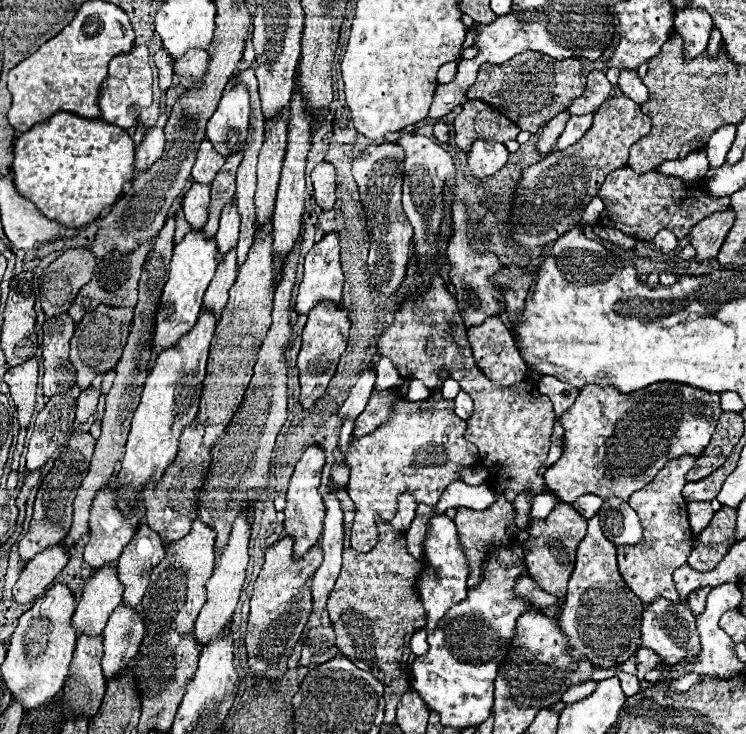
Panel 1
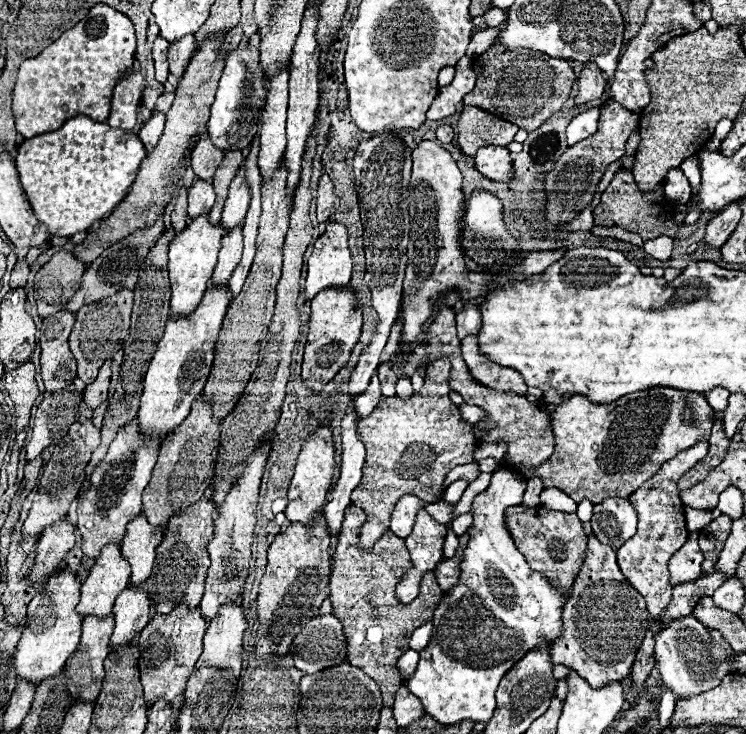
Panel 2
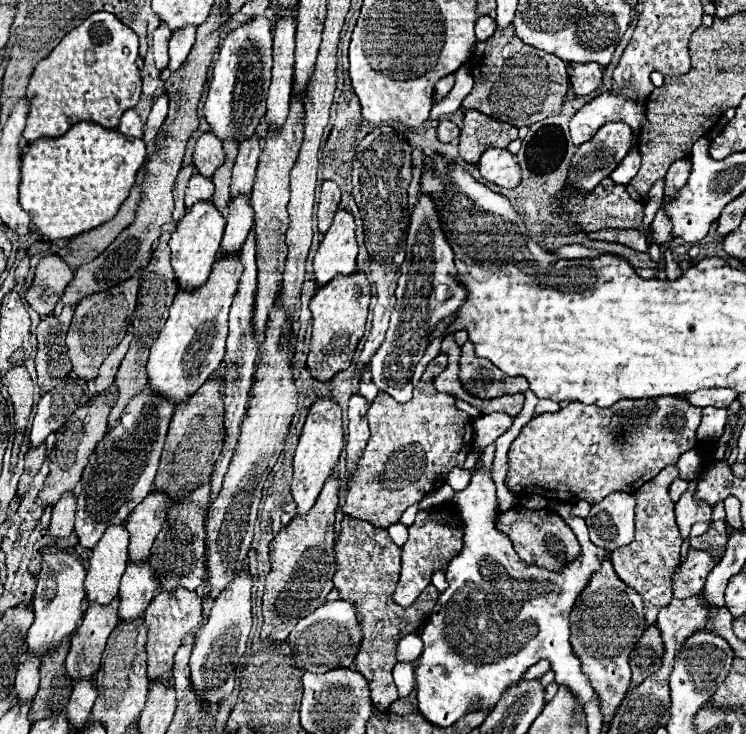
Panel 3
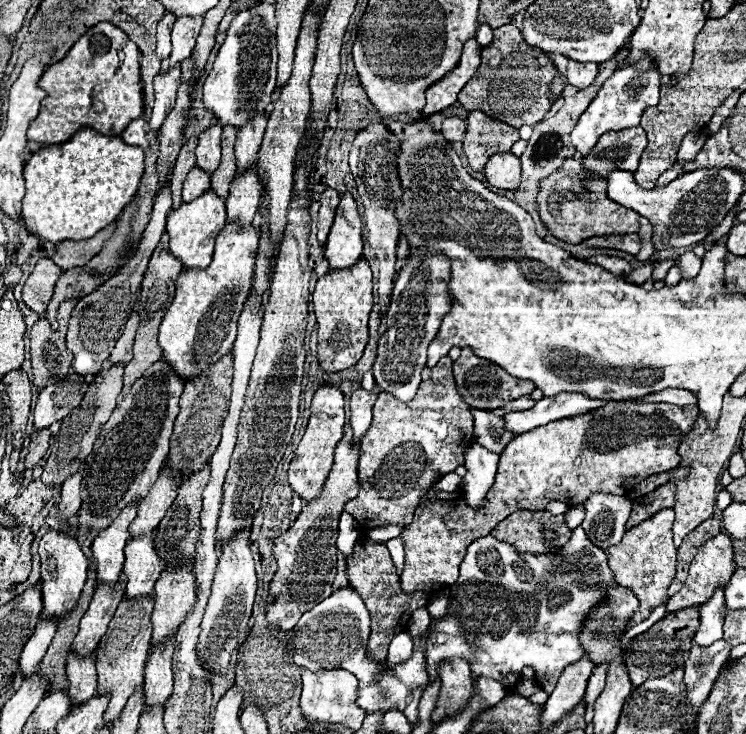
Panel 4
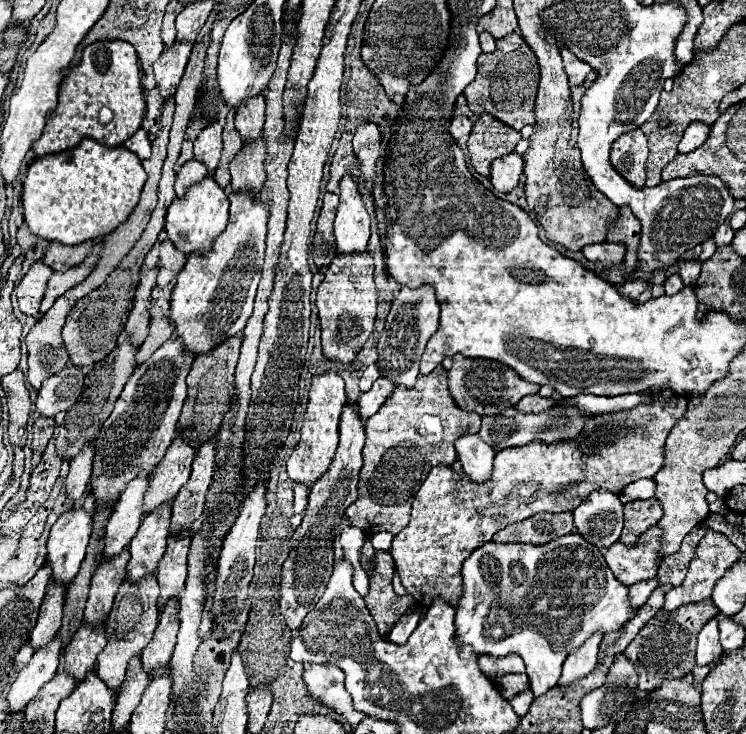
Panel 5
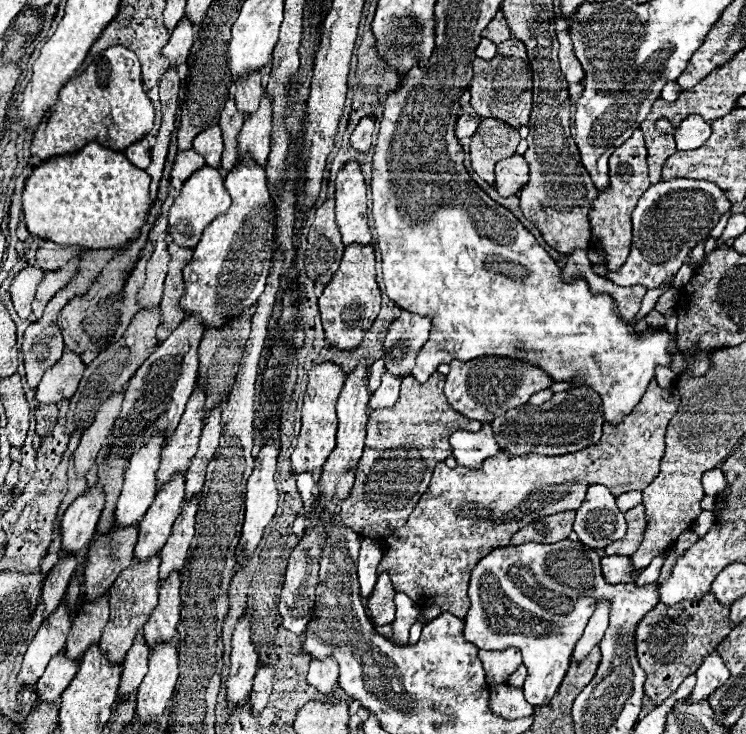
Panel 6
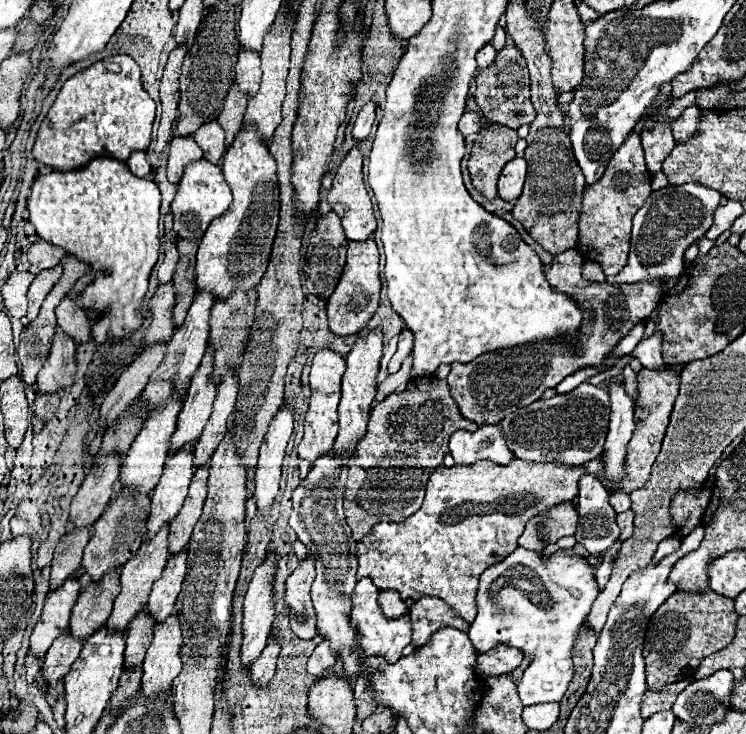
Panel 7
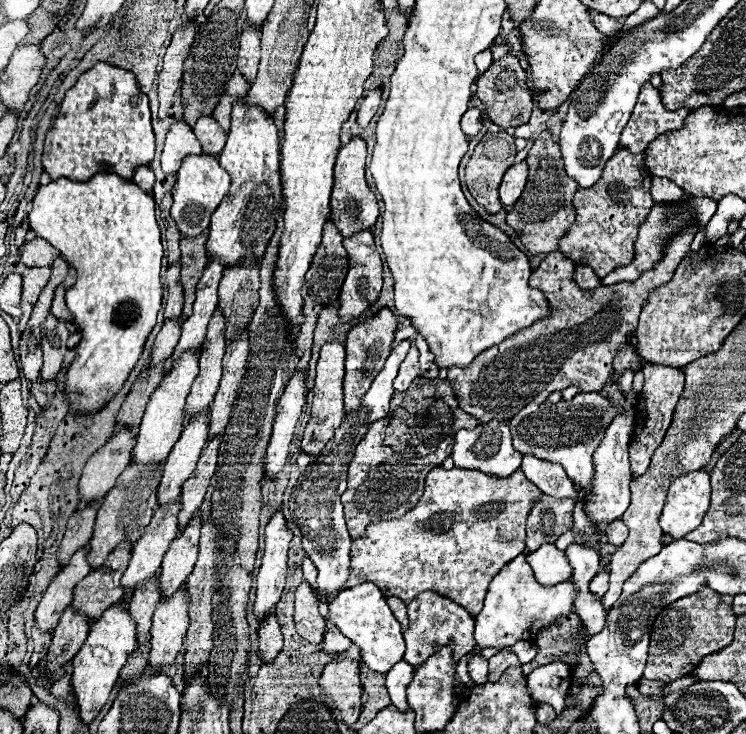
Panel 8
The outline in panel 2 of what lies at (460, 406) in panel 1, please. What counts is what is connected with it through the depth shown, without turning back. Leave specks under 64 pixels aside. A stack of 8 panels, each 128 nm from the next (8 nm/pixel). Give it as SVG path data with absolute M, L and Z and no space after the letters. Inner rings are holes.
M464 404L460 408L462 412L462 418L470 424L480 424L480 430L488 430L490 428L490 420L488 416L484 416L484 410L482 408L476 408L476 406L470 406L470 404Z

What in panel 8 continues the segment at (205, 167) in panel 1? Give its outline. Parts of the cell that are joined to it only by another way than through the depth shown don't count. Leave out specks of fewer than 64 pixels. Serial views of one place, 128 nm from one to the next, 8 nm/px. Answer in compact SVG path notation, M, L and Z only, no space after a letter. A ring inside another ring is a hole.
M204 116L196 122L194 134L202 144L202 150L210 156L218 156L226 142L226 132L220 128L220 124L212 116Z

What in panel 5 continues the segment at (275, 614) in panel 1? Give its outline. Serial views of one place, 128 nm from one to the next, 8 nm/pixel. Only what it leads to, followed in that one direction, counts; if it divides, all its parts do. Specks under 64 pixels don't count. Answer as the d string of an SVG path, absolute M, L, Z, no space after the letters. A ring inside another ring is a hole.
M344 406L340 416L340 442L338 450L332 458L328 472L316 480L310 488L308 508L302 518L302 524L290 538L290 556L282 566L282 582L280 582L280 612L286 618L290 630L296 630L304 616L316 606L320 596L326 590L332 564L334 564L334 540L340 530L340 522L344 510L358 498L358 474L362 468L362 448L366 442L364 422L354 406Z

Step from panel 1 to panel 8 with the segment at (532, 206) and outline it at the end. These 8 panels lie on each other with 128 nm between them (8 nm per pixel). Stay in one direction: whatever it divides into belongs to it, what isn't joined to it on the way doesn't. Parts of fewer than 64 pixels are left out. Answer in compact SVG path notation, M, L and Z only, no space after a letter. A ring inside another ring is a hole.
M618 150L604 166L598 184L574 194L572 204L576 210L576 220L564 238L560 238L558 250L568 256L568 260L574 260L576 266L590 266L600 278L618 266L630 264L634 258L638 228L654 206L650 196L650 182L652 174L648 174L644 168L642 154Z

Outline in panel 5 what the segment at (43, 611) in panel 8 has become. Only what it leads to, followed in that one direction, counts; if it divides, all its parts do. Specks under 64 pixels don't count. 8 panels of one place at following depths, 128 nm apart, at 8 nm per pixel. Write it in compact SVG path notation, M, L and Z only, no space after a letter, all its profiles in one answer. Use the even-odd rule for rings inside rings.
M54 636L44 648L38 648L34 652L30 662L22 668L22 672L10 686L8 692L10 714L16 714L22 708L26 708L26 704L36 696L36 692L52 678L60 662L60 652L62 652L62 640L58 636Z

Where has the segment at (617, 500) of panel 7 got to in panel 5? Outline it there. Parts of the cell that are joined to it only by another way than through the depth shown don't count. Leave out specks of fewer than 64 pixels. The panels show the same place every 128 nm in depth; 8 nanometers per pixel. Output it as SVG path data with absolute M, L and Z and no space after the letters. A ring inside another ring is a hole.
M640 479L630 483L622 492L619 493L619 499L622 504L628 504L632 500L644 500L654 496L654 479Z

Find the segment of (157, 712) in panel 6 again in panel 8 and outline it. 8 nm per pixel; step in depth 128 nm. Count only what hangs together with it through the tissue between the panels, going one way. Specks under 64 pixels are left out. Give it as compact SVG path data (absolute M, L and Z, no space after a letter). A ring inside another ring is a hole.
M186 584L172 594L170 598L162 598L152 616L152 652L150 652L150 668L158 672L164 664L172 664L176 654L180 652L182 640L188 630L188 590Z

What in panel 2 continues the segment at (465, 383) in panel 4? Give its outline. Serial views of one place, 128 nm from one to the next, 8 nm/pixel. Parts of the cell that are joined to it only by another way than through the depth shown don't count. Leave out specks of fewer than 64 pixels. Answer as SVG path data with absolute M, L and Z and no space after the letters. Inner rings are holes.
M466 336L462 340L462 356L476 382L480 382L488 388L500 390L500 392L516 392L520 396L526 394L528 386L526 386L524 378L518 372L514 372L512 368L502 368L502 366L494 364L492 360L488 360L486 356L482 356L478 352L476 336Z

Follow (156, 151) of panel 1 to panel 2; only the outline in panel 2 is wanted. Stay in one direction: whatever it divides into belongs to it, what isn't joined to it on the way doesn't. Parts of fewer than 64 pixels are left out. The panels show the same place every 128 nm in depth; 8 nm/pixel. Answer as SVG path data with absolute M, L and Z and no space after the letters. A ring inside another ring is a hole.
M154 112L154 114L150 116L150 120L148 120L148 122L142 126L142 130L138 132L138 136L140 136L140 140L144 142L146 150L152 150L152 148L156 146L158 138L160 138L160 134L162 134L162 130L164 130L164 122L166 122L166 114L164 114L164 112Z

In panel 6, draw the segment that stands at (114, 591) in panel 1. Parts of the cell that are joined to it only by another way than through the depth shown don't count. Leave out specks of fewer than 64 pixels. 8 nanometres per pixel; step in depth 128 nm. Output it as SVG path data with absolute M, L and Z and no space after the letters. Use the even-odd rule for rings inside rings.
M164 436L152 440L132 454L124 472L124 486L116 506L116 522L120 526L140 524L156 494L156 470L160 464L160 450Z

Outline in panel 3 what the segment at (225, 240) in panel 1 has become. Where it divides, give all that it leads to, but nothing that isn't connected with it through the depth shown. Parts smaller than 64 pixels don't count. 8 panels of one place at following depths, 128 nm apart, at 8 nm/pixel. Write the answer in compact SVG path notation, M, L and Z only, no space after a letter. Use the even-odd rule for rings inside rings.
M254 134L248 140L244 140L238 146L238 156L234 162L234 172L232 172L232 184L230 184L230 196L250 196L254 176L256 176L256 166L258 166L258 156L260 156L260 136Z

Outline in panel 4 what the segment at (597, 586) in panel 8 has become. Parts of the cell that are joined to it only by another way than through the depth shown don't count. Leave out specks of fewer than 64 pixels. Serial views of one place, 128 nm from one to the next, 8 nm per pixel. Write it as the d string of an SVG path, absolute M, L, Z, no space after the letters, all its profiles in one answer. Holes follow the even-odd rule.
M660 510L652 518L640 522L636 528L628 530L620 544L614 544L614 548L608 548L608 564L614 572L614 578L620 586L630 588L636 598L640 600L638 610L632 614L624 630L630 630L632 626L644 622L650 612L666 600L666 590L672 582L672 576L676 574L676 548L672 544L672 522L674 522L674 512ZM600 662L600 666L594 668L590 680L588 680L588 688L586 688L586 708L592 708L598 694L604 690L606 684L606 662Z

